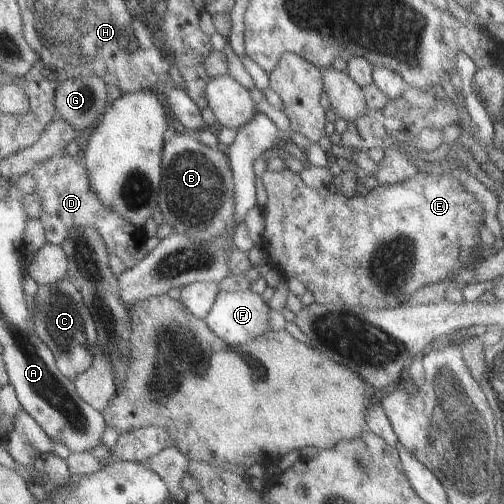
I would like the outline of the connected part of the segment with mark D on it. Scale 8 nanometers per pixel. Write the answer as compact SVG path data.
M63 152L36 163L27 173L34 180L31 193L41 198L41 213L38 219L44 230L44 242L61 246L70 228L91 227L99 233L108 254L115 254L128 269L148 252L145 248L145 233L141 227L135 228L127 219L105 206L92 193L86 170L81 163L76 157L70 157Z

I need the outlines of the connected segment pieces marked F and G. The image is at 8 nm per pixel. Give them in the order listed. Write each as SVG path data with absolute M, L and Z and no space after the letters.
M248 289L219 291L211 308L204 314L207 328L227 346L237 346L252 341L270 330L268 316L270 308L261 299L260 292Z
M76 76L61 81L54 92L54 119L66 122L78 134L80 130L93 127L105 110L105 83L96 76Z

